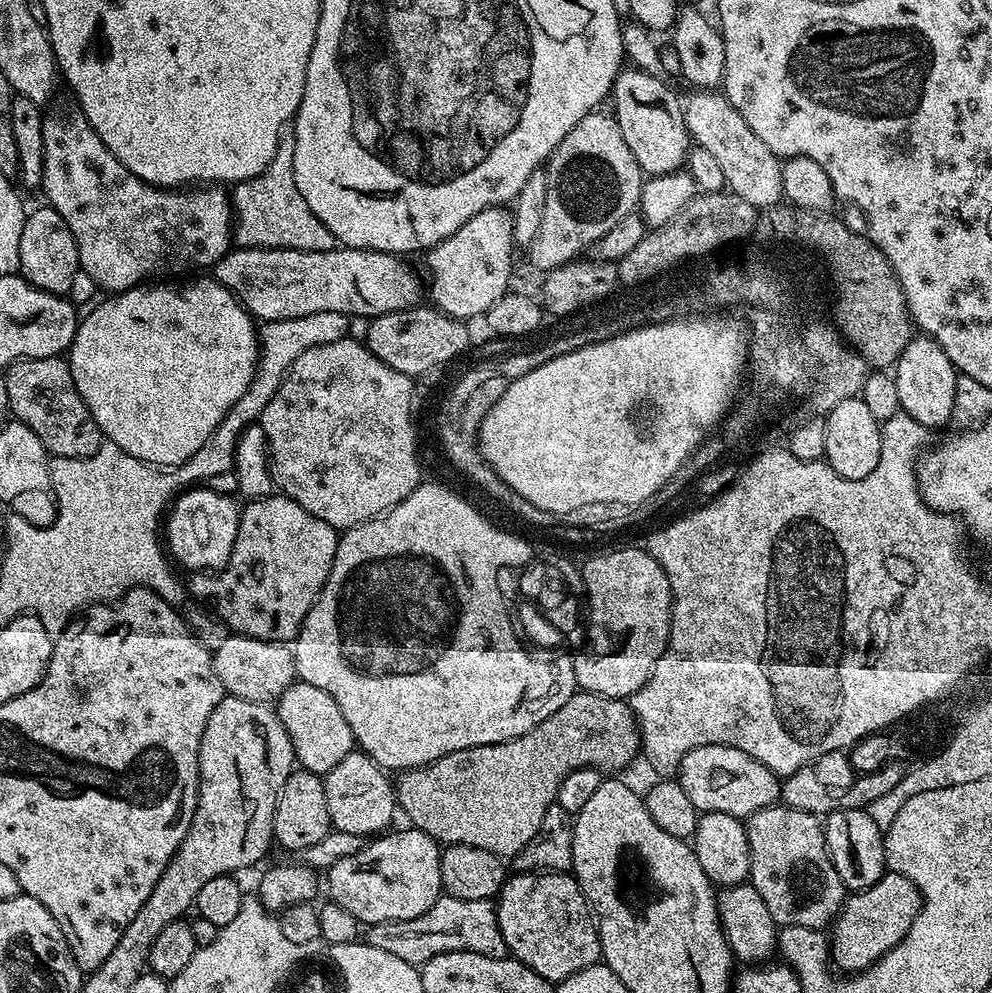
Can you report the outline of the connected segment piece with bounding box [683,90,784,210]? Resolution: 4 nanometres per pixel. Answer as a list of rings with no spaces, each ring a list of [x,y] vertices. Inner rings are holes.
[[[696,90],[683,105],[684,121],[695,147],[706,150],[720,163],[725,185],[736,195],[750,202],[757,210],[772,208],[784,200],[780,166],[781,157],[775,156],[746,126],[746,118],[734,110],[727,96],[720,90]]]

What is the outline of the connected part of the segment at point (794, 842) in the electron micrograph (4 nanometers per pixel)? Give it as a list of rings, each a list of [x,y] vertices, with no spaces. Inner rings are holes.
[[[773,806],[751,813],[747,817],[746,827],[750,846],[750,883],[754,890],[758,890],[758,894],[762,894],[762,902],[766,902],[770,918],[774,918],[778,926],[797,924],[817,930],[827,929],[844,904],[846,889],[842,878],[838,878],[838,870],[834,870],[830,862],[821,817],[785,806]]]

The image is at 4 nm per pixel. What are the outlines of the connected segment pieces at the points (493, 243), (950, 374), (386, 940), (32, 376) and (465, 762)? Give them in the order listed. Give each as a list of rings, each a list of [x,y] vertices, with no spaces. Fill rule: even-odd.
[[[507,207],[483,208],[441,244],[427,249],[423,257],[432,279],[432,300],[441,312],[456,320],[472,322],[475,316],[483,317],[509,291],[508,279],[512,276],[512,248],[514,226]]]
[[[927,334],[913,335],[912,341],[902,350],[902,354],[896,359],[894,365],[894,379],[898,386],[898,402],[910,418],[914,418],[920,424],[921,429],[940,428],[949,419],[953,419],[956,410],[956,367],[946,358],[944,347],[937,340],[933,340]]]
[[[444,894],[434,906],[430,906],[430,910],[426,910],[426,914],[418,914],[418,918],[370,924],[366,932],[367,944],[378,946],[378,950],[386,950],[386,954],[394,954],[394,958],[402,958],[402,962],[417,966],[423,966],[427,960],[443,952],[473,952],[490,958],[509,955],[492,900],[463,900]]]
[[[63,355],[15,360],[7,365],[5,372],[8,373],[3,373],[2,379],[6,382],[9,413],[38,434],[48,453],[62,458],[83,458],[93,456],[100,449],[102,433],[78,394]]]
[[[578,690],[562,706],[562,710],[554,710],[546,722],[538,722],[534,730],[522,734],[513,740],[498,742],[497,744],[479,744],[466,750],[452,752],[449,756],[438,758],[429,764],[423,764],[421,768],[410,768],[399,773],[400,781],[397,779],[394,784],[396,802],[401,813],[408,815],[407,823],[413,828],[420,829],[421,832],[435,838],[436,843],[441,846],[449,844],[465,844],[466,846],[478,846],[478,850],[490,850],[490,854],[501,858],[514,858],[538,834],[538,826],[542,826],[542,818],[546,818],[546,810],[549,806],[556,803],[556,795],[566,778],[566,774],[573,772],[575,768],[597,768],[602,774],[620,774],[620,771],[631,762],[635,756],[639,757],[642,752],[640,742],[640,725],[636,723],[636,716],[632,712],[631,703],[627,699],[615,700],[609,696],[599,696],[593,692]]]

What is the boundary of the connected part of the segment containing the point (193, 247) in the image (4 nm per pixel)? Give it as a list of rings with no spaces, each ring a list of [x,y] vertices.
[[[75,115],[70,117],[69,120],[52,120],[52,118],[48,118],[44,121],[42,126],[44,165],[42,166],[40,188],[42,193],[44,192],[45,198],[48,199],[45,201],[55,212],[62,214],[62,222],[66,222],[66,226],[70,226],[70,234],[74,234],[74,242],[78,250],[80,270],[85,277],[88,275],[98,287],[105,288],[105,293],[115,294],[125,292],[127,288],[143,285],[145,281],[152,278],[147,278],[147,276],[152,276],[155,272],[184,272],[187,268],[211,269],[230,251],[230,241],[234,236],[234,213],[229,193],[223,187],[204,186],[199,190],[169,190],[167,188],[158,188],[154,184],[148,184],[142,178],[135,176],[130,170],[126,170],[126,166],[122,162],[118,162],[118,158],[114,158],[114,154],[110,154],[110,150],[106,150],[102,138],[98,138],[98,134],[89,126],[83,115]]]

